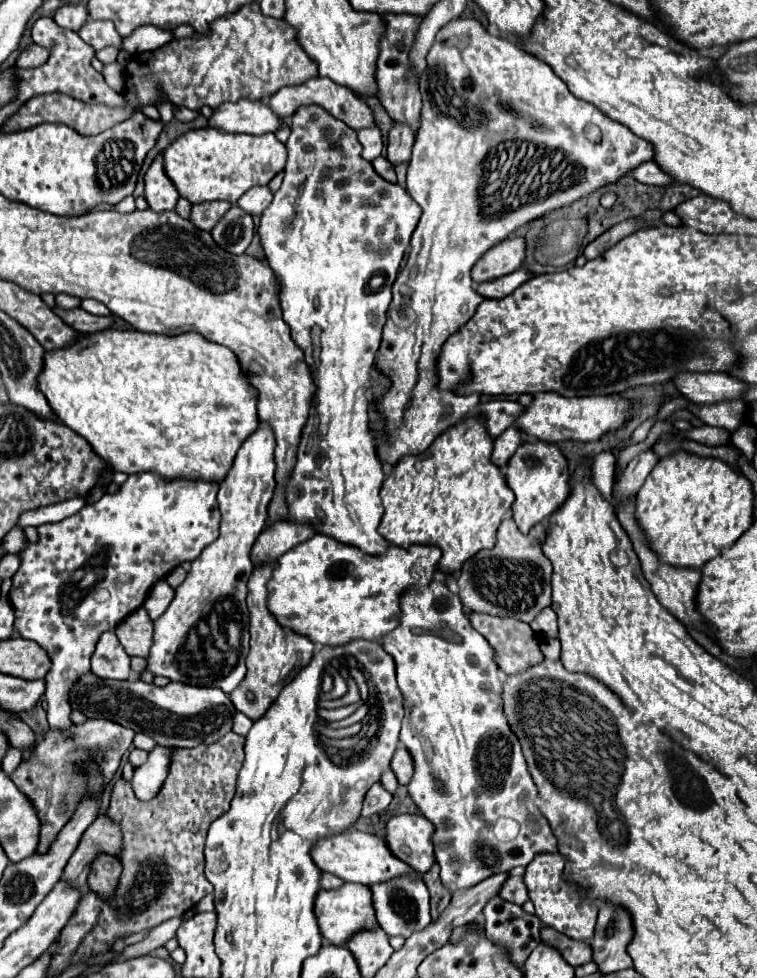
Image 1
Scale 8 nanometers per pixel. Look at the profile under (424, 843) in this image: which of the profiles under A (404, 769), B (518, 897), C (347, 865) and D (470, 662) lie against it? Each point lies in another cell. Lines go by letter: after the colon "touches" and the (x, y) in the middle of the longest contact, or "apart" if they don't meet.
A: apart
B: apart
C: touches (400, 859)
D: touches (433, 835)

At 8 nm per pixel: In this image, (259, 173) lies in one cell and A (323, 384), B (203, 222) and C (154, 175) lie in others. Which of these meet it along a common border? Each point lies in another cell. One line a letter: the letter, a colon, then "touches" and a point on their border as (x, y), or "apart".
A: touches (287, 156)
B: touches (213, 200)
C: touches (168, 175)

